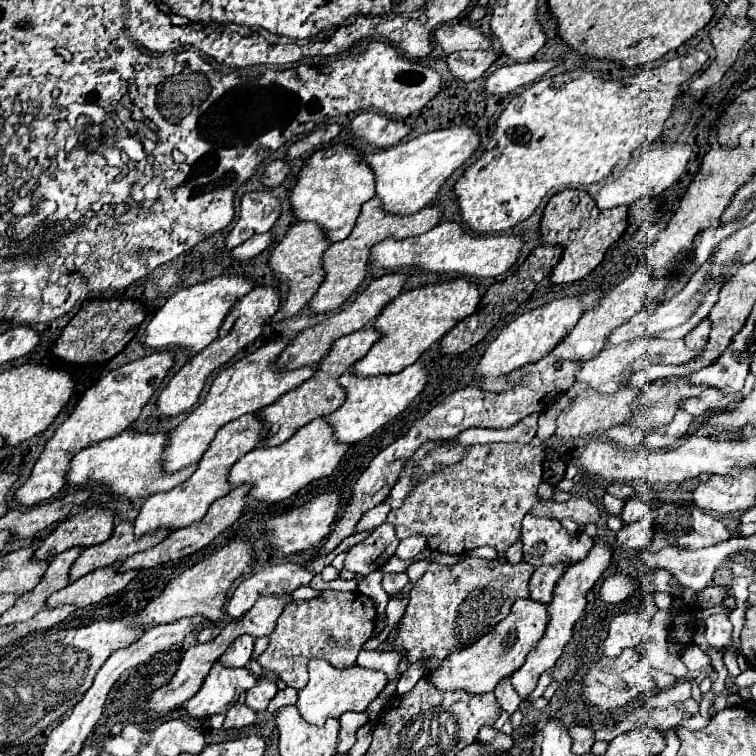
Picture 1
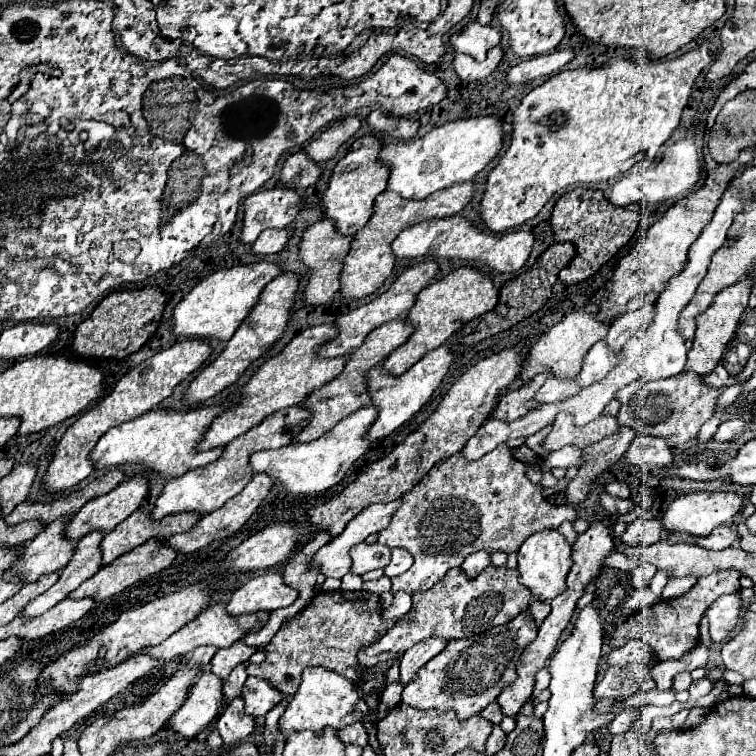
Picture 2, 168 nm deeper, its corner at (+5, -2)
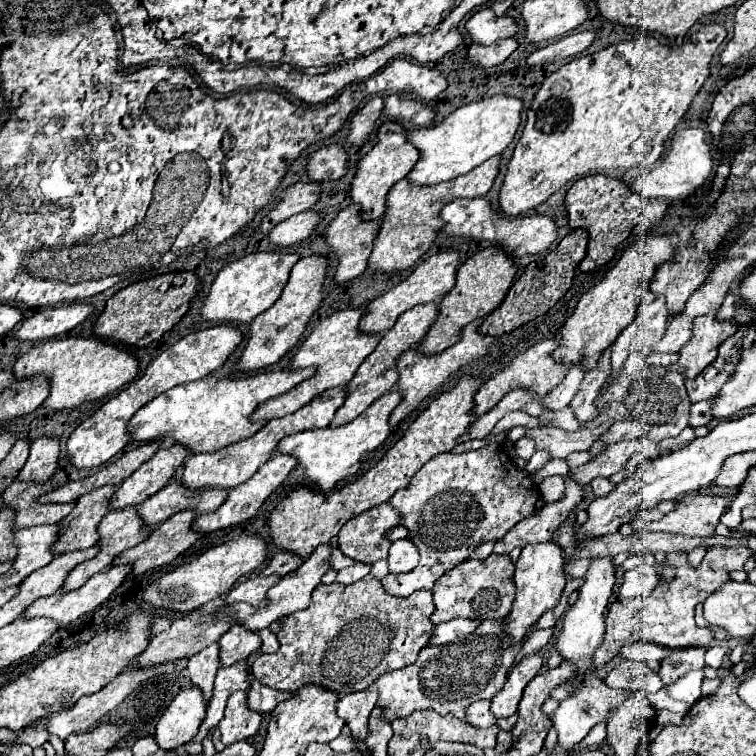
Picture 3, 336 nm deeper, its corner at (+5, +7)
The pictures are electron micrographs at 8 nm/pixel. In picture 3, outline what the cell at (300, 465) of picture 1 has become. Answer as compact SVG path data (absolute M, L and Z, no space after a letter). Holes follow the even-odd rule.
M392 390L390 394L384 394L382 398L378 398L372 406L368 406L368 410L364 410L356 420L352 420L348 424L342 424L338 428L314 428L314 430L286 436L278 444L278 452L294 456L306 468L306 474L320 488L330 490L338 480L344 480L344 478L356 474L358 466L368 458L368 454L384 444L384 440L390 434L388 418L390 418L392 410L400 404L400 400L402 400L402 392Z

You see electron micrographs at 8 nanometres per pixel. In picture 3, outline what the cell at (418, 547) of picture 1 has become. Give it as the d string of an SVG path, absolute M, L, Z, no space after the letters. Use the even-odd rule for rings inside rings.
M398 540L398 542L392 542L390 556L388 556L390 572L394 572L394 574L412 572L412 570L418 566L418 560L420 560L418 548L416 548L410 540Z

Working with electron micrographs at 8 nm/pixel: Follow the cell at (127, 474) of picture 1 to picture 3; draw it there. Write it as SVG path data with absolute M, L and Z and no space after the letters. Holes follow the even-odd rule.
M304 368L304 370L268 370L268 372L256 372L254 376L246 378L218 378L218 376L206 376L188 384L180 384L160 396L156 396L152 402L142 406L134 418L130 420L130 436L134 440L156 440L160 436L174 436L176 444L188 446L194 454L200 452L214 452L228 444L240 442L252 434L256 434L266 420L254 422L252 414L254 410L296 388L300 382L312 378L316 374L316 368Z

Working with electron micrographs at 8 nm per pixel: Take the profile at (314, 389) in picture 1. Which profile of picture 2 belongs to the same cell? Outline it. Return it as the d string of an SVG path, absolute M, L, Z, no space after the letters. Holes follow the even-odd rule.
M396 319L396 321L390 321L386 325L380 325L376 327L374 331L370 331L366 335L366 339L362 341L360 347L352 349L348 359L346 359L346 365L342 369L342 373L332 379L330 383L326 383L324 387L318 387L316 391L312 391L304 401L302 401L302 407L306 411L310 411L310 419L306 423L306 427L302 427L302 431L298 431L294 435L294 443L304 443L304 441L312 441L320 435L324 435L330 427L334 427L334 423L338 423L338 419L344 419L346 415L350 415L350 411L356 411L364 405L368 405L370 397L368 397L368 391L366 391L366 381L364 381L364 375L370 367L378 365L394 347L402 345L412 333L412 327L402 321L402 319Z

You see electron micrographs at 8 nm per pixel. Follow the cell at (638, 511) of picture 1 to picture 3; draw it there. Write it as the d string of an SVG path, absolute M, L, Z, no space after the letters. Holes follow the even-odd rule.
M594 478L590 486L592 486L594 496L606 496L606 494L610 494L614 490L614 484L608 478Z

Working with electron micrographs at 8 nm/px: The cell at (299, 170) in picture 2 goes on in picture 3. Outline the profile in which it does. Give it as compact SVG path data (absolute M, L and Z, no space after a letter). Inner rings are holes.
M326 146L314 152L308 160L308 178L326 182L340 180L348 170L348 152L344 146Z

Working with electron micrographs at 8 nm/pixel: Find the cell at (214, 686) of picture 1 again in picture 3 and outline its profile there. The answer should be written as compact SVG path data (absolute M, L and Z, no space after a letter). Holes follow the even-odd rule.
M196 686L180 692L158 720L154 734L156 744L162 750L176 750L178 746L190 742L206 718L206 706L208 704Z

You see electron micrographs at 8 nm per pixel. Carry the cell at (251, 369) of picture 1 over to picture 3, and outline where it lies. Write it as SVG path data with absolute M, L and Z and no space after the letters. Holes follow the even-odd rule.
M356 308L356 310L342 310L336 312L332 316L328 316L326 320L320 320L318 326L310 332L310 336L298 346L294 358L292 358L292 370L294 368L306 368L306 366L318 366L318 374L314 378L308 378L302 386L298 386L298 390L292 390L290 394L282 394L282 398L274 398L274 402L266 402L266 406L260 406L254 412L254 420L270 420L270 418L278 418L278 416L286 416L292 414L300 408L304 408L310 400L314 400L316 396L320 396L324 390L336 388L336 386L346 386L350 382L350 378L354 378L358 366L376 350L382 334L366 334L360 332L358 324L360 318L364 316L364 308Z

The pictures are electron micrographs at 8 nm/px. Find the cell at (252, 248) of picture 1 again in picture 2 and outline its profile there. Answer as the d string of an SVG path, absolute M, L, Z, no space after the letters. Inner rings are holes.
M266 229L266 231L262 231L262 235L252 245L252 253L256 253L256 255L278 253L284 249L286 241L288 241L286 229Z

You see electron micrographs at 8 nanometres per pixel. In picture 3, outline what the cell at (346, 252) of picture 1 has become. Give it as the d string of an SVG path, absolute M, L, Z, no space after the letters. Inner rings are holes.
M492 156L472 172L458 176L448 182L440 182L434 186L414 186L408 178L402 182L396 182L388 194L388 210L384 214L382 230L378 238L374 240L374 250L370 256L368 266L372 270L382 270L382 272L396 272L396 270L406 270L414 266L434 244L438 230L442 230L442 220L440 220L440 210L456 200L456 198L474 198L474 196L484 196L496 176L498 176L498 166L500 166L502 156Z

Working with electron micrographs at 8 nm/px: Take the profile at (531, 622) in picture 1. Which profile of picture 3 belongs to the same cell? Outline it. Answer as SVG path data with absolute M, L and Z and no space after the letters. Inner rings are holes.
M486 620L474 634L470 634L470 638L462 638L462 642L450 642L446 646L426 646L414 664L380 676L368 690L378 692L376 706L382 710L382 716L392 722L412 714L414 710L432 708L440 716L454 714L464 720L464 710L470 702L482 698L490 700L502 690L508 668L524 644L520 642L518 646L510 646L510 638L502 636L502 632L504 622Z

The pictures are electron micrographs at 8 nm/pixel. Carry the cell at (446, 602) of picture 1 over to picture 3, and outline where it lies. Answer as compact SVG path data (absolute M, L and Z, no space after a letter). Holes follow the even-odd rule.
M492 554L486 560L466 560L458 564L454 570L446 572L432 588L436 612L432 614L432 622L440 624L450 618L482 618L482 620L504 620L510 614L510 606L514 600L514 564L508 556L498 558Z

